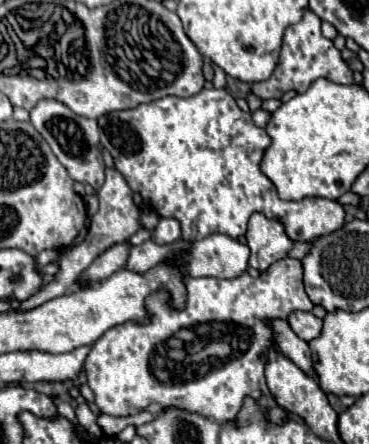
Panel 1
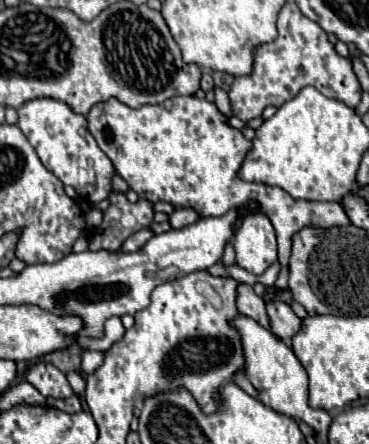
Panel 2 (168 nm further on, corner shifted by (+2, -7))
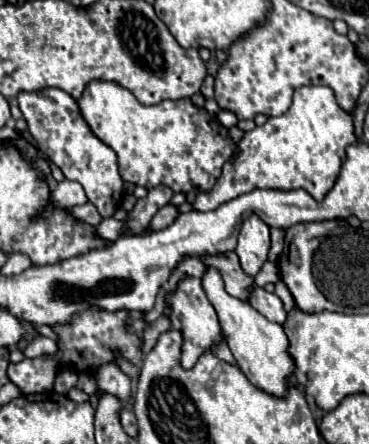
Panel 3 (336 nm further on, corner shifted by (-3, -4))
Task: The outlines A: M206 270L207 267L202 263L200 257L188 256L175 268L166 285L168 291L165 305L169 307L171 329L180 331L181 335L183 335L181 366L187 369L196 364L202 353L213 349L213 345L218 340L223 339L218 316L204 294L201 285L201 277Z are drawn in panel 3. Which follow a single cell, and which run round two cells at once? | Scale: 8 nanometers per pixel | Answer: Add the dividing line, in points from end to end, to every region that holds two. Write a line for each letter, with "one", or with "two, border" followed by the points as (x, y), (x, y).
A: two, border (200, 278), (186, 276), (172, 290), (168, 290)

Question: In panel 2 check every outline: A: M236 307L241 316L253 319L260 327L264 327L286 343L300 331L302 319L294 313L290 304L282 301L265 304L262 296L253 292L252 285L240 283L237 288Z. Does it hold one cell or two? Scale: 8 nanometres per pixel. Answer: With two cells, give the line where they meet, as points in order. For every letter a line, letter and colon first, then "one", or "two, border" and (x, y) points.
A: two, border (266, 304), (266, 315), (272, 331)

